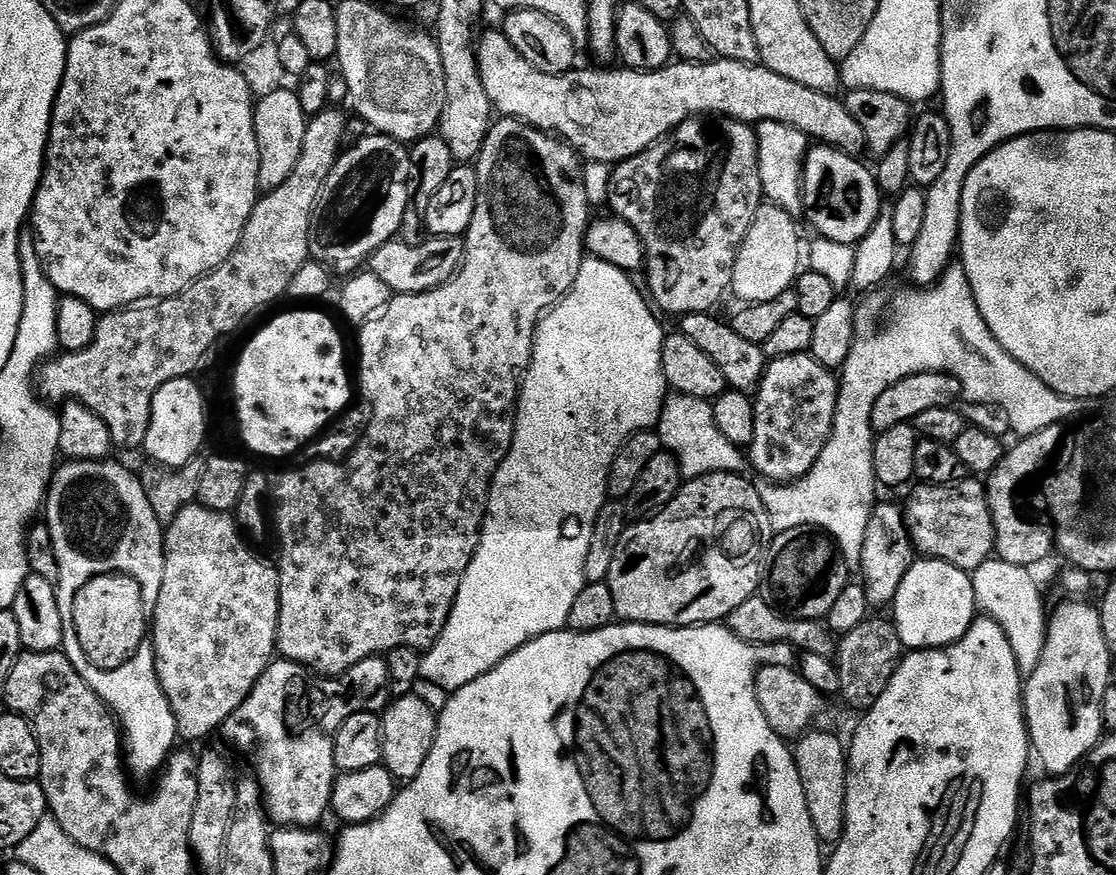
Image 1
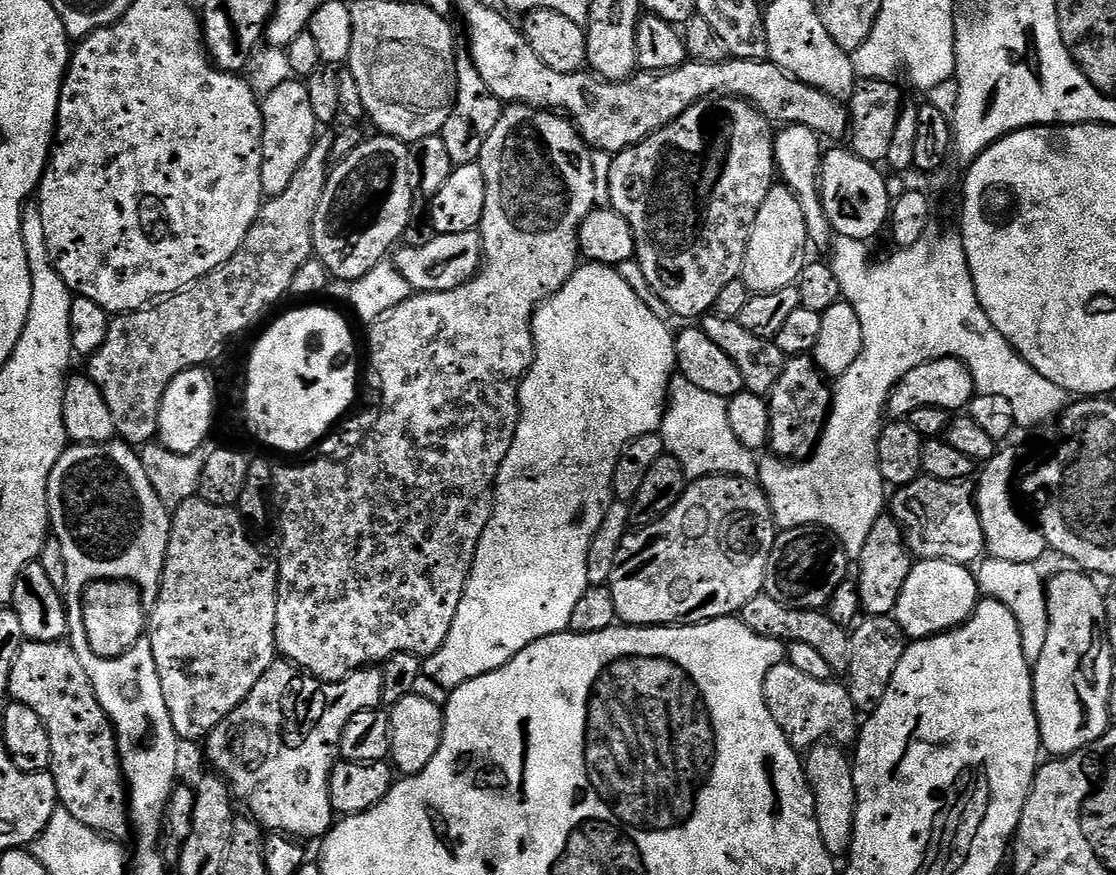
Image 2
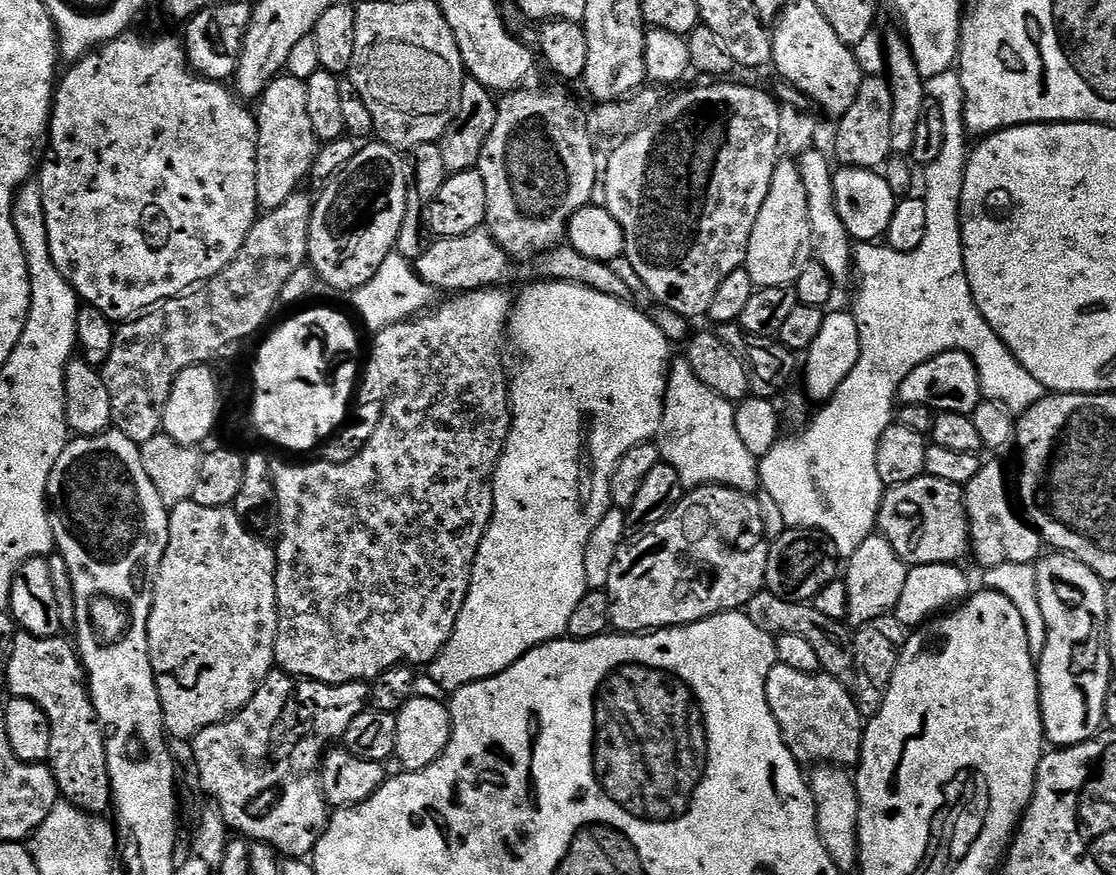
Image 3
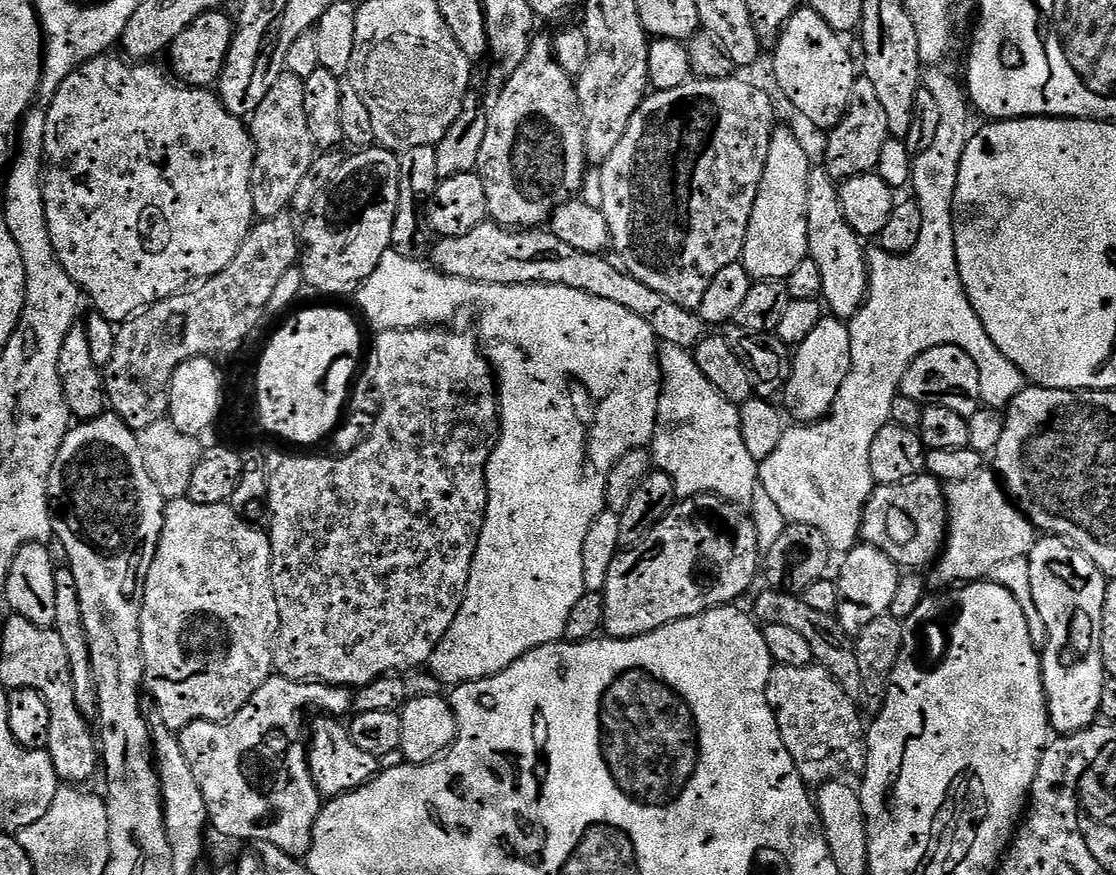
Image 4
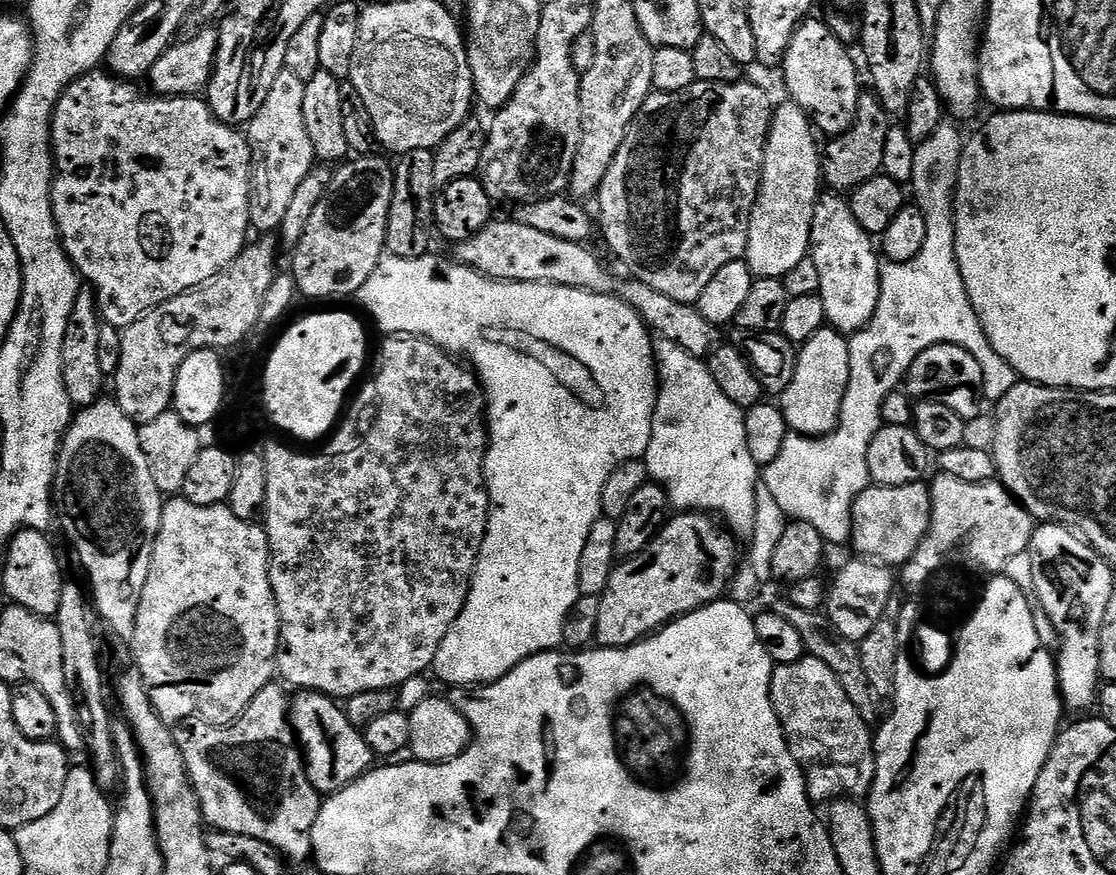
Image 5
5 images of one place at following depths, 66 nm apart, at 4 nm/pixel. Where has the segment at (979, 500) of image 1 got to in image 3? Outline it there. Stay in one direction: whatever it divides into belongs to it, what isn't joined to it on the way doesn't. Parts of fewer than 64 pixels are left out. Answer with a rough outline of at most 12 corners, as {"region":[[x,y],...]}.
{"region":[[891,485],[877,515],[909,566],[970,552],[961,485]]}

